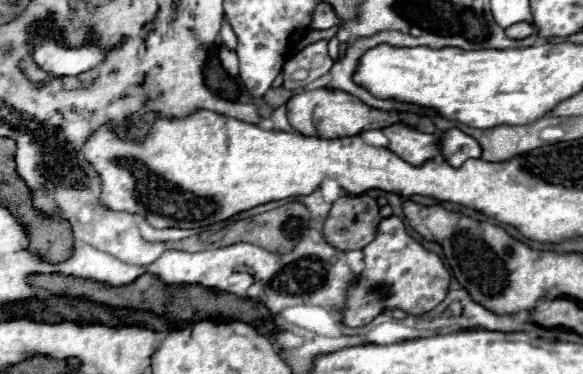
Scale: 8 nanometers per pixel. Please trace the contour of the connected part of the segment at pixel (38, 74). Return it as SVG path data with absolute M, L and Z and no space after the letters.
M24 58L22 62L20 62L20 70L22 70L22 74L34 84L34 86L44 86L44 84L48 84L48 82L52 82L56 76L52 76L50 72L44 72L42 68L38 68L30 58Z

